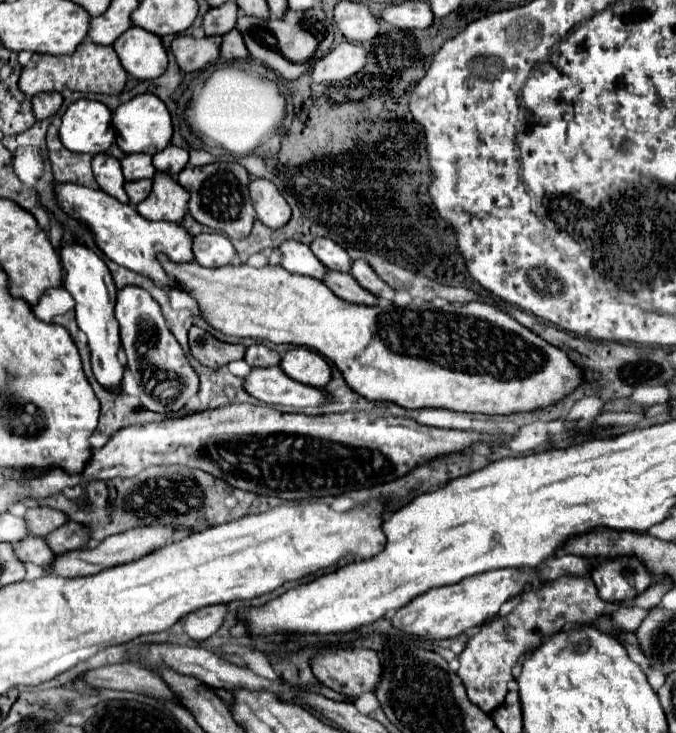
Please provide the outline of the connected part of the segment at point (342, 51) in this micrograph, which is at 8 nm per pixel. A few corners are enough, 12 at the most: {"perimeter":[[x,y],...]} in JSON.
{"perimeter":[[342,42],[312,68],[314,82],[338,82],[366,64],[362,44]]}

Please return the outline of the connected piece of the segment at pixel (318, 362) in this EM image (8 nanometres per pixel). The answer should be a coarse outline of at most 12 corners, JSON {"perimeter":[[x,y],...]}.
{"perimeter":[[290,348],[280,368],[292,380],[324,388],[332,368],[310,348]]}

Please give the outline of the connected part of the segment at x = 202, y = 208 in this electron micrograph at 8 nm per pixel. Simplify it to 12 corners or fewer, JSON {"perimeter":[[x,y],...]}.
{"perimeter":[[242,164],[186,166],[198,222],[246,238],[256,220]]}

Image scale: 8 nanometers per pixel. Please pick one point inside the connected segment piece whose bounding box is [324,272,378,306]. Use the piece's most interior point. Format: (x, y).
(344, 286)

